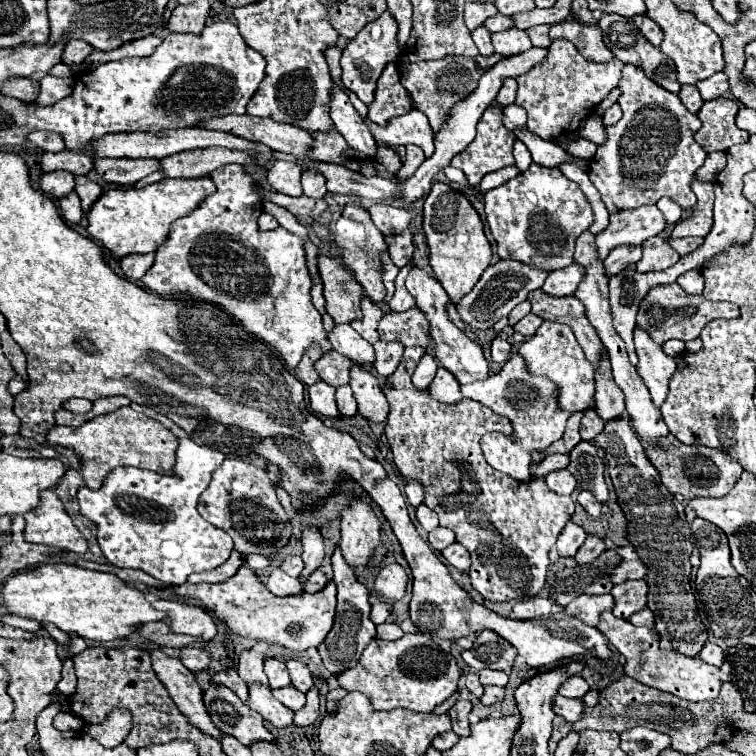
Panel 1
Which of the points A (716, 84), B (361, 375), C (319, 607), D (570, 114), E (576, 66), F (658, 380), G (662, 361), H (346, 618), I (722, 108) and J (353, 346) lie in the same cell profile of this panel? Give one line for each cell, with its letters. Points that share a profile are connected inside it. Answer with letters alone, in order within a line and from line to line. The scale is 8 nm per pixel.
A
B
C
D E
F G
H
I
J

